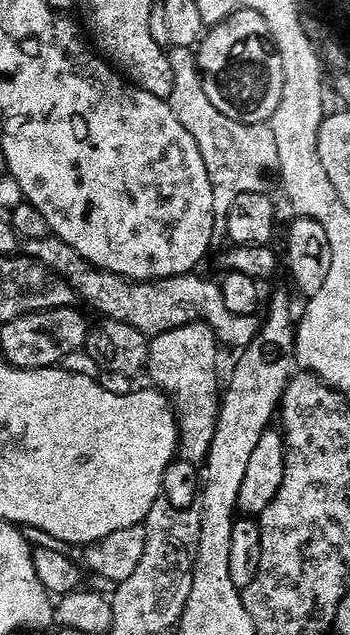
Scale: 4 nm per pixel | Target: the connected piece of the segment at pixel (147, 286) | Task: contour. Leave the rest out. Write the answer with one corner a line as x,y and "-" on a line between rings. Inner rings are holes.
54,235
26,242
25,253
32,262
45,265
52,273
56,273
74,291
80,302
84,301
89,308
100,313
100,318
125,323
149,339
194,321
203,321
215,332
215,338
224,350
242,351
259,334
260,322
254,316
230,312
225,307
220,286
215,281
206,281
200,275
166,277
160,281
128,281
126,277
119,277
116,273
89,264
80,253
73,251
73,247
69,247
69,243

